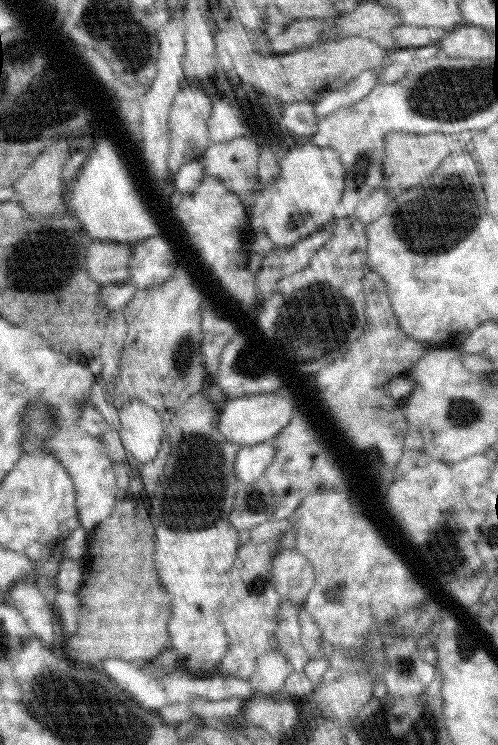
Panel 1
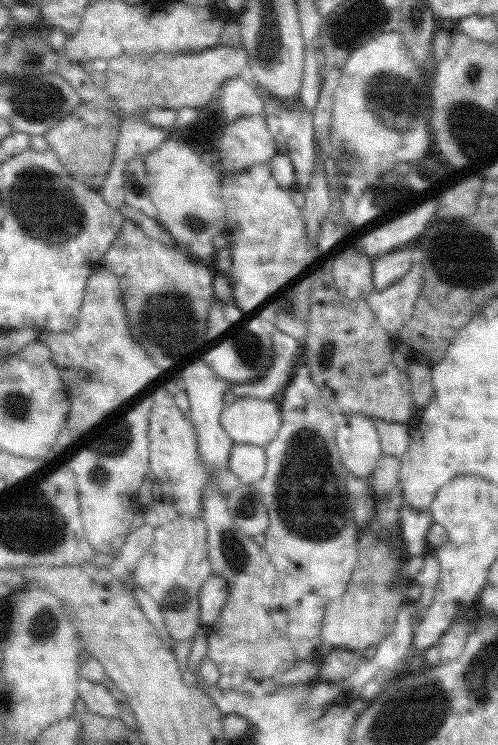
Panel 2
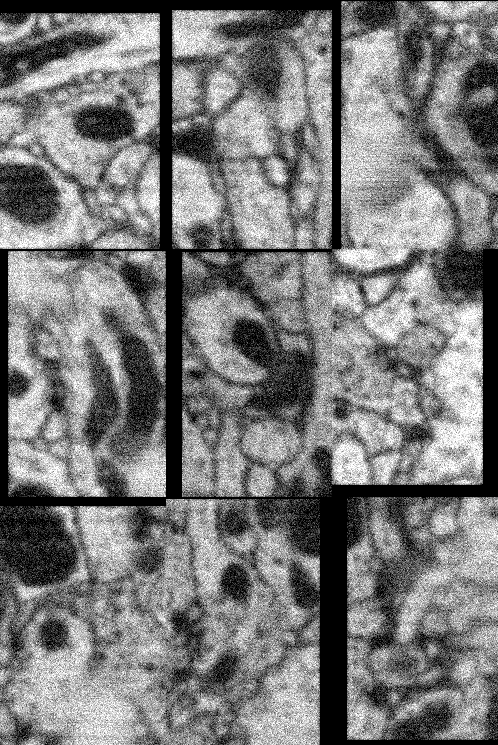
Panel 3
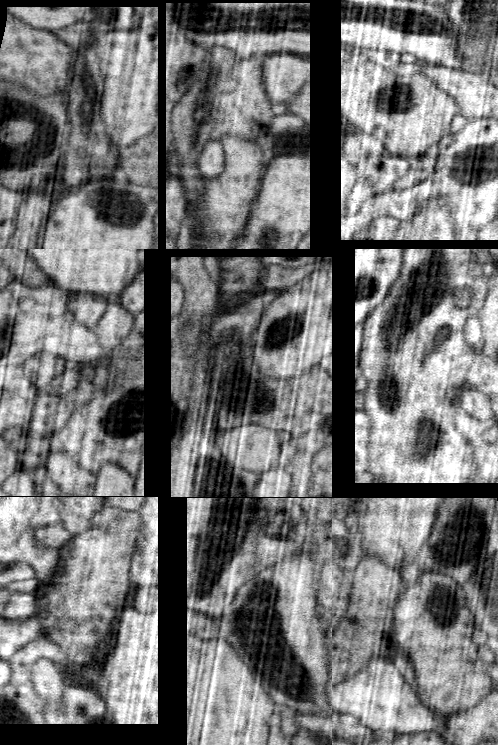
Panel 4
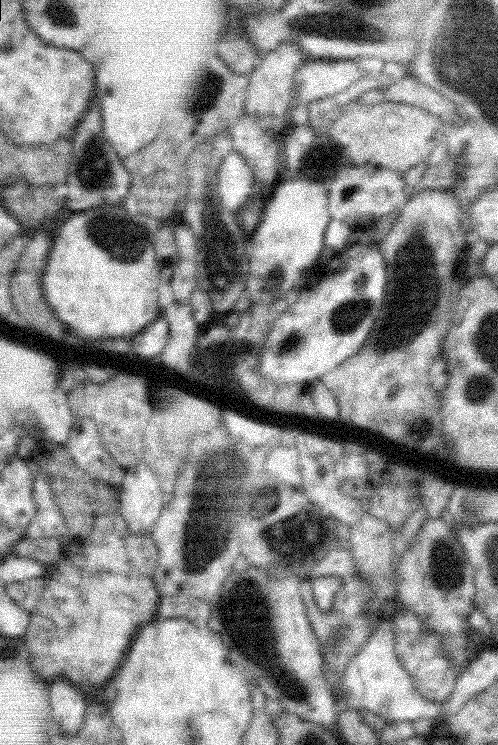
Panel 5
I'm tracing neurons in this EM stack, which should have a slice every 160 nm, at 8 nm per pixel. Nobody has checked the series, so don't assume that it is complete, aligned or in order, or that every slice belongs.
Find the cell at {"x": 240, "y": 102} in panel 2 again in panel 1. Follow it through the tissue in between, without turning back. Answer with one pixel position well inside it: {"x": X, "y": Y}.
{"x": 224, "y": 126}

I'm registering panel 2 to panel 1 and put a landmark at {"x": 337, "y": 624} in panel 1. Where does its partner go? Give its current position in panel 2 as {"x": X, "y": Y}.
{"x": 172, "y": 628}

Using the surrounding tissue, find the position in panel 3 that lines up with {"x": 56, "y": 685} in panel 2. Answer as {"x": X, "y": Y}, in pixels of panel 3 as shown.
{"x": 64, "y": 706}

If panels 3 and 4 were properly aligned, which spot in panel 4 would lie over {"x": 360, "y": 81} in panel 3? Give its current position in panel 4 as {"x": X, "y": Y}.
{"x": 136, "y": 87}

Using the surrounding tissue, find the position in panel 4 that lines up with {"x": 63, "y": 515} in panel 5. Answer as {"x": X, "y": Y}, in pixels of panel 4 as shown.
{"x": 48, "y": 519}

